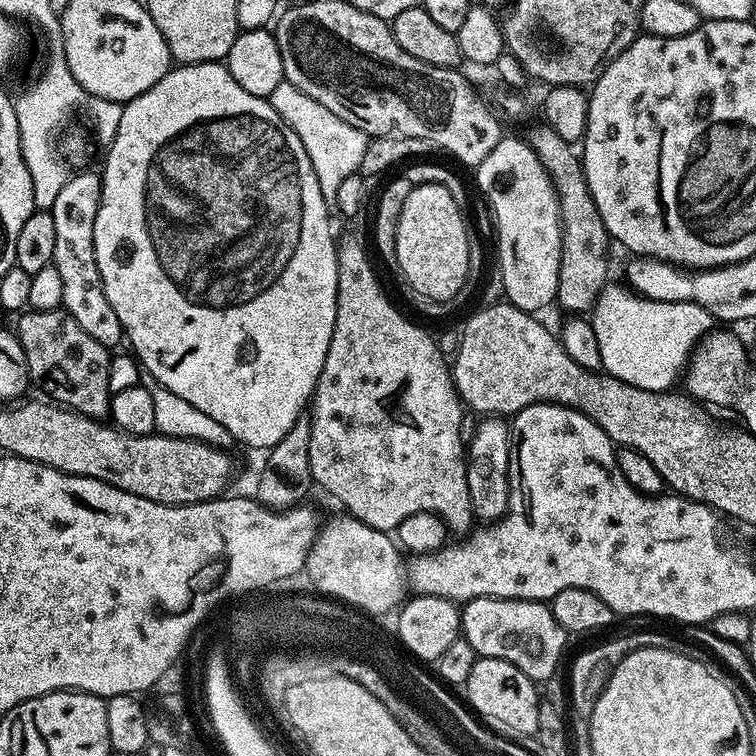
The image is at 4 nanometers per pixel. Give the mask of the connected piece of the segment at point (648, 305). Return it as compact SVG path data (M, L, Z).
M606 283L590 309L603 371L642 390L669 391L673 387L672 378L679 375L696 340L713 327L713 317L709 316L708 309L696 304L647 300L621 284Z

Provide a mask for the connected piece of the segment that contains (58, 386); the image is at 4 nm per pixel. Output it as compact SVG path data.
M62 308L54 311L25 311L17 320L16 336L27 360L28 375L53 401L92 419L105 419L111 411L109 362L111 353L95 342L86 330Z

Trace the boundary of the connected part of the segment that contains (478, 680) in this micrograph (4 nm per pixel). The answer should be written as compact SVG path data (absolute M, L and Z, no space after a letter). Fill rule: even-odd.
M481 656L470 670L466 683L469 709L482 721L483 725L491 728L507 738L535 737L538 730L538 710L542 699L541 693L536 693L537 681L531 680L518 666L506 662L502 658Z

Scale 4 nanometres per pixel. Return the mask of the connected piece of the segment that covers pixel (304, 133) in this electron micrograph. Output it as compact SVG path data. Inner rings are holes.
M290 83L274 86L274 90L266 98L268 105L275 110L278 118L298 134L310 162L314 166L314 174L318 178L318 186L322 190L324 199L335 201L338 186L342 186L342 178L350 178L360 171L362 154L366 154L366 146L370 137L365 132L350 126L350 122L342 122L338 114L326 110L322 102L314 102L310 94L302 94L298 86Z

